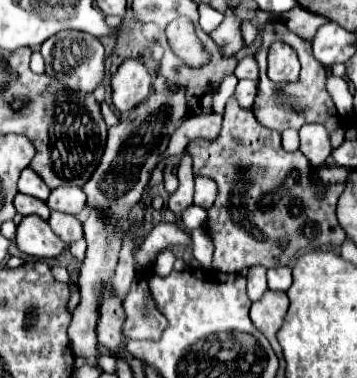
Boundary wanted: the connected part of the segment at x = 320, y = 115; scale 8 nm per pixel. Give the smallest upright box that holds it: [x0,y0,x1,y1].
[253,21,341,131]

